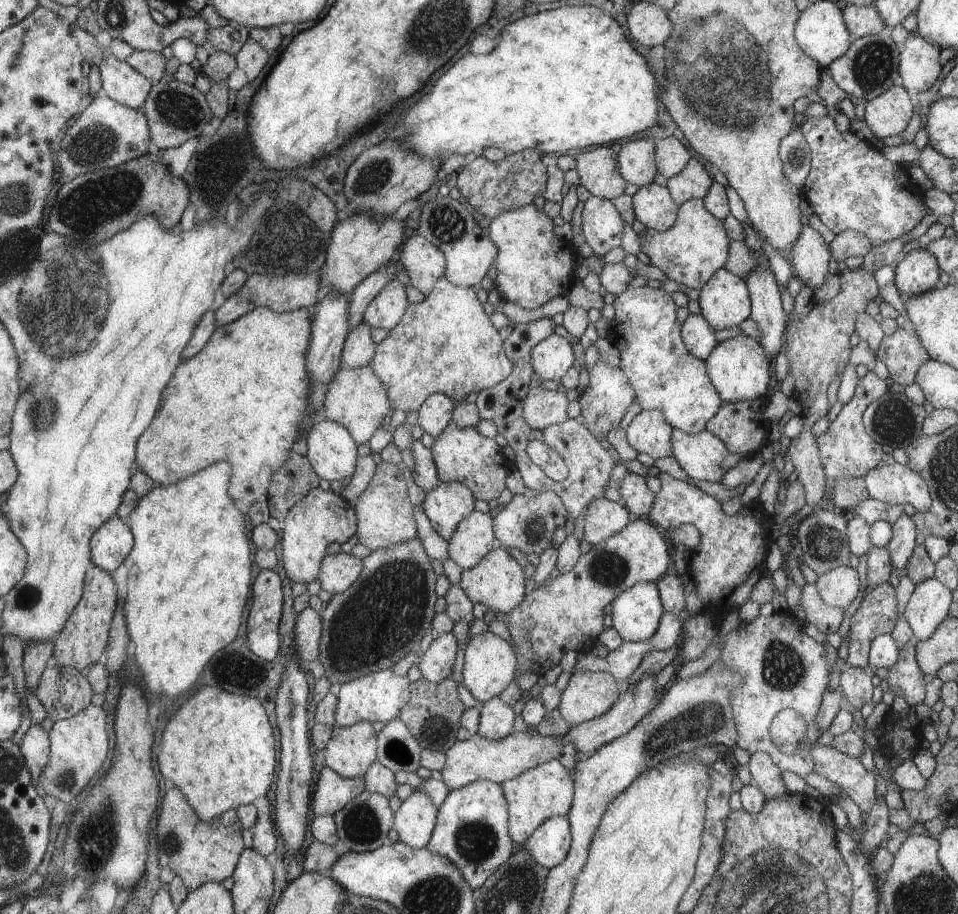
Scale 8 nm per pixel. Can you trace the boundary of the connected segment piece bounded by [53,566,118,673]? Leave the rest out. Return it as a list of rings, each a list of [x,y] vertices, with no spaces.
[[[90,567],[83,583],[83,594],[80,602],[70,612],[64,628],[53,640],[56,666],[74,668],[80,673],[85,673],[104,654],[106,642],[108,642],[108,632],[111,632],[110,624],[113,623],[112,618],[115,618],[116,606],[118,606],[118,588],[116,588],[116,582],[112,580],[107,569]]]

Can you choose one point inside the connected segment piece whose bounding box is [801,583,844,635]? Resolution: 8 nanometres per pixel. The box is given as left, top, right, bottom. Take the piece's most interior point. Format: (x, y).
(827, 619)

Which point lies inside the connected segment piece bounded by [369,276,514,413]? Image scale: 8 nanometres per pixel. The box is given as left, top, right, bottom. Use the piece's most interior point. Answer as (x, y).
(447, 344)

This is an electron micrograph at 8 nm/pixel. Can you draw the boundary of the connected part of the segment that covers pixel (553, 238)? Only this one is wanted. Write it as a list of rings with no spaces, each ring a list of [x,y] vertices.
[[[534,203],[528,204],[528,206],[522,206],[522,208],[516,208],[516,210],[508,210],[508,212],[500,214],[498,218],[491,219],[488,232],[490,232],[490,234],[488,234],[490,240],[498,246],[498,258],[496,258],[496,268],[493,273],[494,284],[505,302],[512,302],[521,308],[532,310],[542,306],[542,304],[546,304],[546,302],[550,302],[554,296],[566,297],[568,290],[571,286],[574,286],[574,243],[571,242],[570,238],[558,238],[558,236],[554,234],[554,224],[552,224],[550,217],[543,210],[538,210]]]

